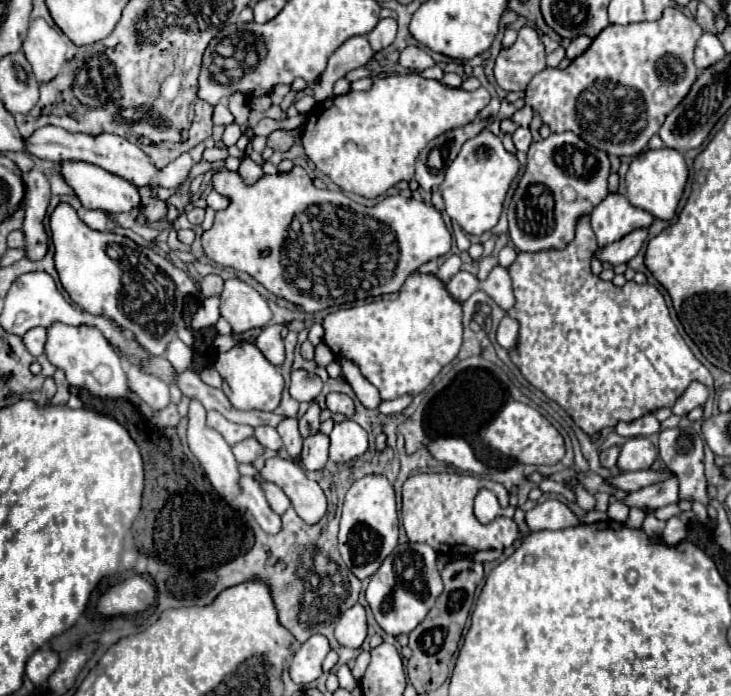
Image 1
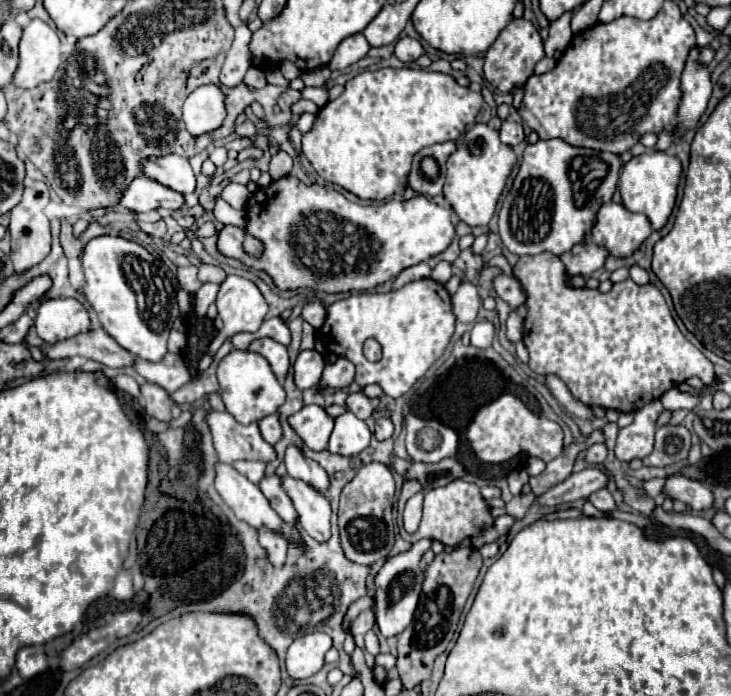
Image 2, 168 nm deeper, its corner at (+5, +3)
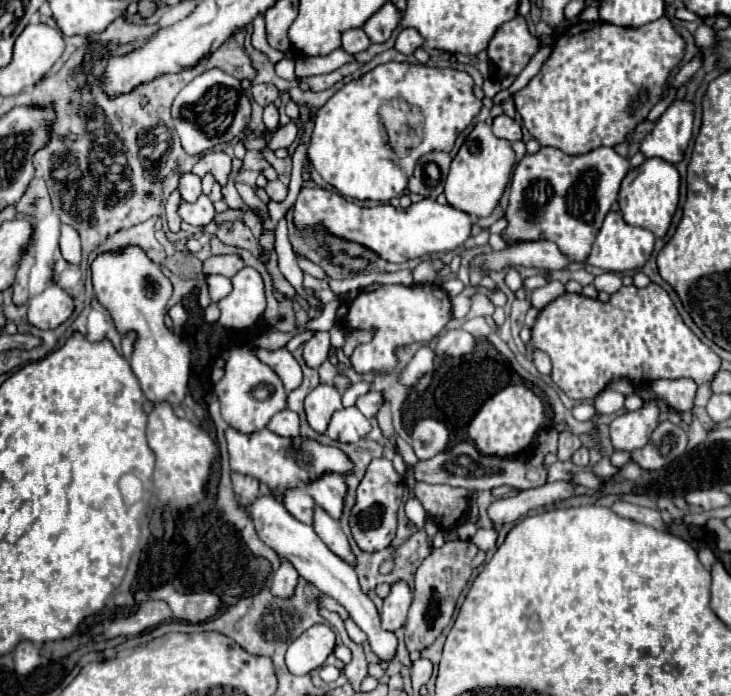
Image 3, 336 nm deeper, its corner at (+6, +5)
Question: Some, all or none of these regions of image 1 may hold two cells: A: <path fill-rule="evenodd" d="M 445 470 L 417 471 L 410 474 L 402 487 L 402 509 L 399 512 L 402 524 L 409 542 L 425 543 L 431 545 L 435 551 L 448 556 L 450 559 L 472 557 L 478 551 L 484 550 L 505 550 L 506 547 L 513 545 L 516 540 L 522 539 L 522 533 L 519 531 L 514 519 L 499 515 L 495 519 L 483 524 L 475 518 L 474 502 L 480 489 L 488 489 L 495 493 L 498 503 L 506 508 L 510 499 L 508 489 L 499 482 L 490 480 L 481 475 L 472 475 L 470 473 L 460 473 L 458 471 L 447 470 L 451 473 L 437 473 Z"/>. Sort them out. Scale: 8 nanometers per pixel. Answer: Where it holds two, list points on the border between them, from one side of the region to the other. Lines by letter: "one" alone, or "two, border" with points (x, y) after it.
A: one

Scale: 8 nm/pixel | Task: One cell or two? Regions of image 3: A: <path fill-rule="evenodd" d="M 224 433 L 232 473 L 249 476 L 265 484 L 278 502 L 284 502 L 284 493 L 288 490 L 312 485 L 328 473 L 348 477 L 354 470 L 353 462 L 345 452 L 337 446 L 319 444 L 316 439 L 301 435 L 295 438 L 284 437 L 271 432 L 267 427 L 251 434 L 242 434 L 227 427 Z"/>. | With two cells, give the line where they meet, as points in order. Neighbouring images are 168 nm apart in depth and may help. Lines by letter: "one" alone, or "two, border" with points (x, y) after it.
A: one

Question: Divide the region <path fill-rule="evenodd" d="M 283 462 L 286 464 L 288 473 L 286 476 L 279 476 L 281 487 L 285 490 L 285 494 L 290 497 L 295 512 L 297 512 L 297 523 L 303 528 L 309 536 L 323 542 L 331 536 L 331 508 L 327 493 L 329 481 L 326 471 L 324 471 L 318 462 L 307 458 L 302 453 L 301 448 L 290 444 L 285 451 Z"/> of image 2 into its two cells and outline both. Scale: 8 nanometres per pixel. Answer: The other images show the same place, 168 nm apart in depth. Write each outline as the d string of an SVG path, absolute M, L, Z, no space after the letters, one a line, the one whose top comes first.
M290 444L285 451L283 462L286 464L288 475L293 478L305 480L310 486L314 486L318 491L327 493L329 481L326 471L324 471L318 462L307 458L302 453L301 448Z
M288 474L279 478L281 487L297 512L299 527L319 542L328 540L331 536L331 505L325 493L310 486L305 480Z

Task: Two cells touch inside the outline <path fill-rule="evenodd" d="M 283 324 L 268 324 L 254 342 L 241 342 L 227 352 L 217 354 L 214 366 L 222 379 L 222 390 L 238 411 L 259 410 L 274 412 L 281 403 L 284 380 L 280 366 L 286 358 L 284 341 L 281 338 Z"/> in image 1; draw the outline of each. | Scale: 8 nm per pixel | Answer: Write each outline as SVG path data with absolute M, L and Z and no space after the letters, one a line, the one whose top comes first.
M268 324L266 327L262 327L262 333L260 333L256 341L254 341L257 349L259 349L259 351L265 355L265 358L273 363L273 365L283 366L283 362L286 358L284 341L281 338L281 330L283 329L283 324Z
M241 342L227 352L217 354L213 364L222 379L222 390L238 411L259 410L274 412L281 403L284 380L280 366L273 365L257 349L254 342Z

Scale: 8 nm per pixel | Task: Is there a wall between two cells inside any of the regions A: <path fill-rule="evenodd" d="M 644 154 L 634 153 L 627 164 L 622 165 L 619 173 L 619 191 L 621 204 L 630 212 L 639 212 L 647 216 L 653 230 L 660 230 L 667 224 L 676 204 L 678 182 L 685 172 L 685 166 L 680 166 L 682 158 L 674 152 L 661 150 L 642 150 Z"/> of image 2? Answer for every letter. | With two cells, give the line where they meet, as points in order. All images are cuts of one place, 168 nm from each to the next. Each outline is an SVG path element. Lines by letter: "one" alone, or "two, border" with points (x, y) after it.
A: one

